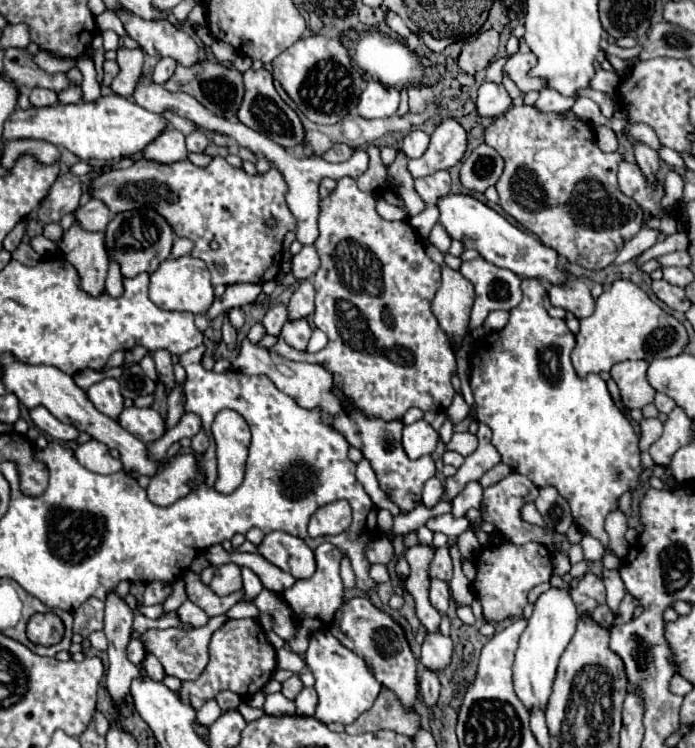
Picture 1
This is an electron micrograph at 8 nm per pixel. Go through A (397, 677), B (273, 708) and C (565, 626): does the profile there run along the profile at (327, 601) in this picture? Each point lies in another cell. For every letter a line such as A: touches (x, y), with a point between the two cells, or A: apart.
A: touches (336, 613)
B: apart
C: apart

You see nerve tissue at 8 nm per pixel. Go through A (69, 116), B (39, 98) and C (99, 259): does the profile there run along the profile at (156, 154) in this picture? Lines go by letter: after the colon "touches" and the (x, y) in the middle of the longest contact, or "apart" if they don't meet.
A: touches (153, 139)
B: apart
C: apart

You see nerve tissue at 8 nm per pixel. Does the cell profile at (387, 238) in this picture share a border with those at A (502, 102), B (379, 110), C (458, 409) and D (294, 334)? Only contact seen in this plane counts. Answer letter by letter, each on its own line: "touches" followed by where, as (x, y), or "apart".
A: apart
B: apart
C: touches (451, 403)
D: touches (291, 345)

